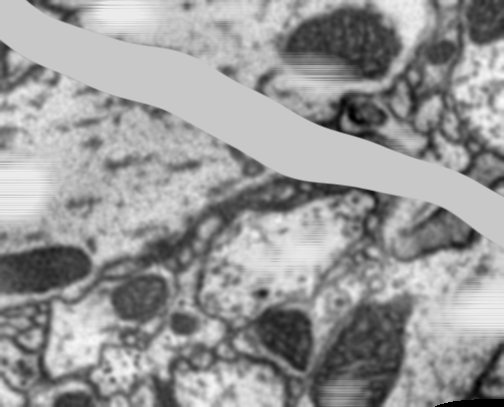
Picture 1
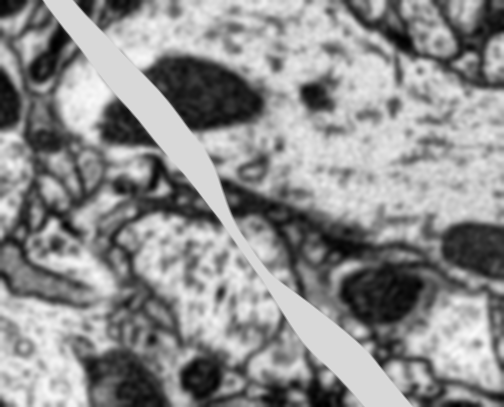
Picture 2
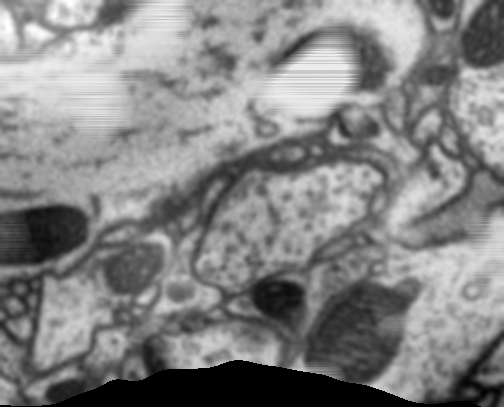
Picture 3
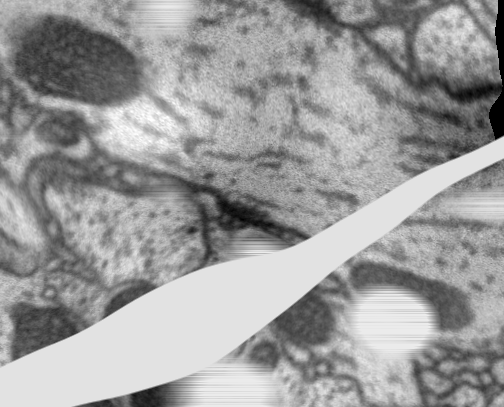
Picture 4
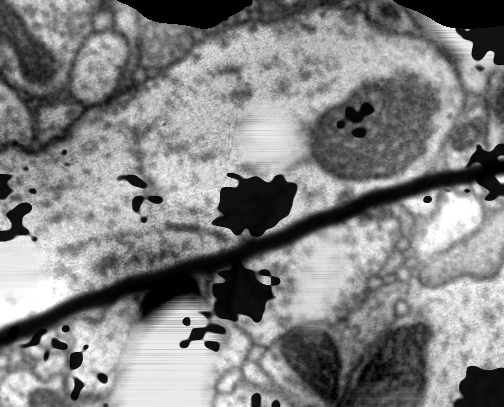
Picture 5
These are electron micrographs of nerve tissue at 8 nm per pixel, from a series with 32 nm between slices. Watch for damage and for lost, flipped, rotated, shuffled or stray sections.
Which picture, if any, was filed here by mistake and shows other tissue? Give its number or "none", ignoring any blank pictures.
none

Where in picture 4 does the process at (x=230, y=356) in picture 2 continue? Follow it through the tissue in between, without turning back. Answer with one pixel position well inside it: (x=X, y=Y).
(x=150, y=233)

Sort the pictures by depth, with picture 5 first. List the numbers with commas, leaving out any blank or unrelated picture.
5, 4, 1, 3, 2

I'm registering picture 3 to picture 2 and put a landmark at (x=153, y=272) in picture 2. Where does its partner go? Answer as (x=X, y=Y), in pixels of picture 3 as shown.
(x=345, y=216)

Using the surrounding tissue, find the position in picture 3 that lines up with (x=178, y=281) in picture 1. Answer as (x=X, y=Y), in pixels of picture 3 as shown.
(x=178, y=249)

